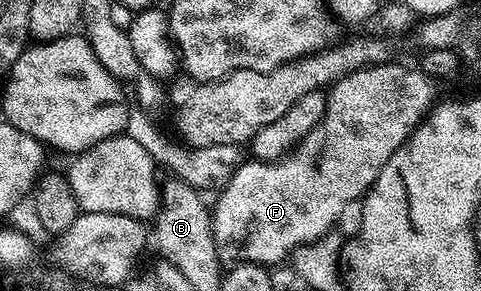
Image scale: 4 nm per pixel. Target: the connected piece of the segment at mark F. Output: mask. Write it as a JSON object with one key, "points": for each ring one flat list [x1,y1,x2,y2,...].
{"points":[[390,61,388,63,380,63,374,67,364,67,355,73,351,73,347,77,343,77,340,81,328,88,325,95,325,112,323,117,315,125,315,129,311,129,299,142,292,151,281,156,280,159,272,161,247,161,242,162,240,166,234,169,233,176,227,181,225,187,220,188,217,204,211,207,211,222,213,224,213,237,218,244,238,243,241,246,240,258,247,263,256,263,258,265,270,265,269,263,281,263,285,258,287,260,298,249,304,248,304,243,313,243,316,239,321,239,337,222,341,219,341,214,352,205,356,204,372,187,373,182,379,177,379,173,383,169,383,165,387,165,387,161,395,153,395,149,399,149,409,140,409,135,416,129,422,119,429,113,433,99,434,84,431,79,419,71,416,66,404,67,398,61]]}

